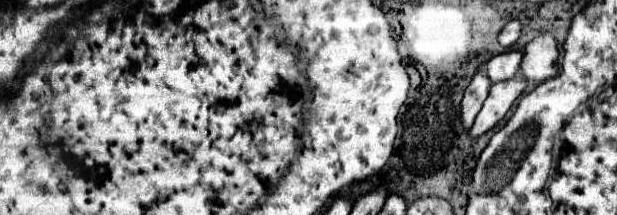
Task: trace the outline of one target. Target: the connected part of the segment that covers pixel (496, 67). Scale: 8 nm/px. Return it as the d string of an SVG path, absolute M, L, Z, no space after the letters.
M510 49L508 53L500 53L492 57L486 65L486 73L492 79L492 83L504 81L504 79L514 77L520 71L520 63L522 63L522 51Z

